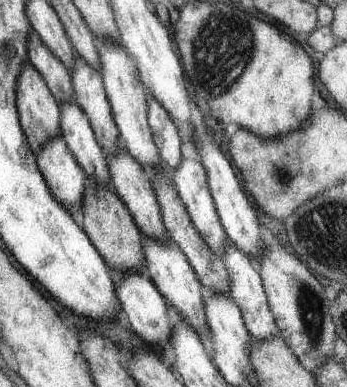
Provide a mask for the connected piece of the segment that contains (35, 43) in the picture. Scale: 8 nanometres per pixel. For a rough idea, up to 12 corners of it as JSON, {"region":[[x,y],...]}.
{"region":[[32,29],[27,59],[58,105],[74,99],[69,71]]}

